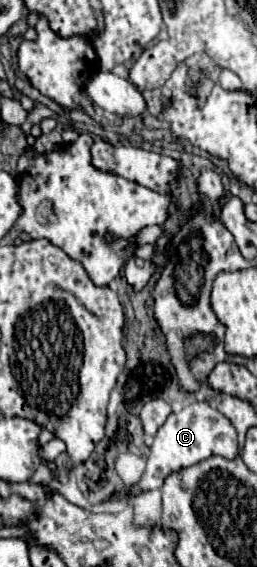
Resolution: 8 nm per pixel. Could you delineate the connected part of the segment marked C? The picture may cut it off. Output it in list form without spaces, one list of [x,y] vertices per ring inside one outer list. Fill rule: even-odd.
[[[193,402],[193,404],[185,406],[181,412],[169,414],[165,424],[157,430],[155,440],[149,446],[147,468],[145,468],[141,480],[127,488],[123,498],[131,498],[141,490],[147,492],[147,490],[161,488],[167,474],[177,472],[177,470],[187,468],[187,466],[193,466],[193,464],[201,462],[213,454],[219,454],[225,458],[237,456],[237,432],[233,428],[233,424],[217,408],[213,408],[209,402]]]

